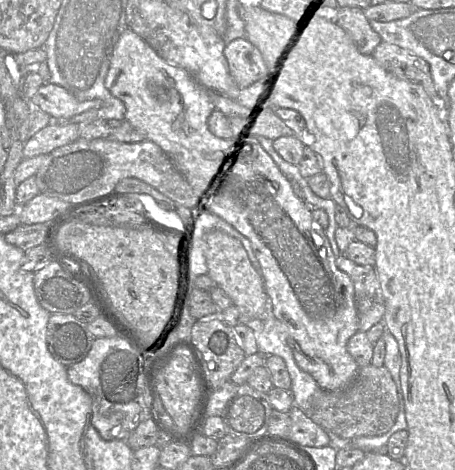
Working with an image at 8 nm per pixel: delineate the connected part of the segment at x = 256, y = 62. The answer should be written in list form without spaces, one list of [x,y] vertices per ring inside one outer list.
[[[237,38],[227,43],[224,56],[237,84],[246,83],[265,71],[265,60],[260,50],[246,38]]]

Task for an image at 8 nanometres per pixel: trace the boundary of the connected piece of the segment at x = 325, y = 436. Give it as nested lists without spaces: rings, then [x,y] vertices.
[[[293,406],[288,412],[291,427],[290,437],[304,447],[321,448],[329,446],[329,434],[319,425],[315,424],[298,406]]]

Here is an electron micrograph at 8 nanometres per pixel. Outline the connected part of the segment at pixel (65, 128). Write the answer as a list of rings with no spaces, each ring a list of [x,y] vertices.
[[[53,121],[24,143],[24,158],[49,154],[53,150],[79,139],[79,125]]]

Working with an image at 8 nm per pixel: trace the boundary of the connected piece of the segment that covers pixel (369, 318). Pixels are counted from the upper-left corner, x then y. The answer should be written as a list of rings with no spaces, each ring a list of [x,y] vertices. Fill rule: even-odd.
[[[343,255],[336,259],[336,265],[339,270],[347,273],[353,282],[359,330],[367,332],[373,325],[383,320],[385,313],[385,301],[375,267],[358,265]]]

